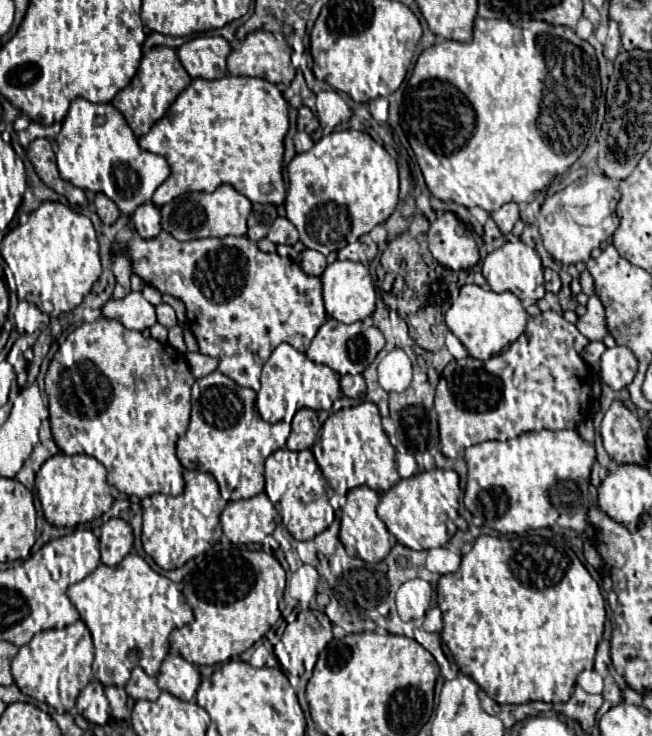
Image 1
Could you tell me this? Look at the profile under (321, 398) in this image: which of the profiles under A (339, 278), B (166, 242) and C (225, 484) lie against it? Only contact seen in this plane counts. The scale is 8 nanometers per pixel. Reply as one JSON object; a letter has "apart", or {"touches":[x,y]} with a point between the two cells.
{"A":"apart","B":{"touches":[270,355]},"C":{"touches":[262,417]}}

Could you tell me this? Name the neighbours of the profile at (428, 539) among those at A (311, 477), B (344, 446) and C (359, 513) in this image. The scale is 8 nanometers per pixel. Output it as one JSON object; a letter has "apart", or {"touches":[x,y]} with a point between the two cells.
{"A":"apart","B":{"touches":[392,486]},"C":{"touches":[382,520]}}

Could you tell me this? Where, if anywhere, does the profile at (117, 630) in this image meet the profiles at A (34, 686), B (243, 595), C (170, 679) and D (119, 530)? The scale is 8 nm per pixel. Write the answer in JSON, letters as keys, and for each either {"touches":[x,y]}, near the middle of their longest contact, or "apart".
{"A":{"touches":[92,643]},"B":{"touches":[186,624]},"C":{"touches":[162,662]},"D":{"touches":[118,562]}}

